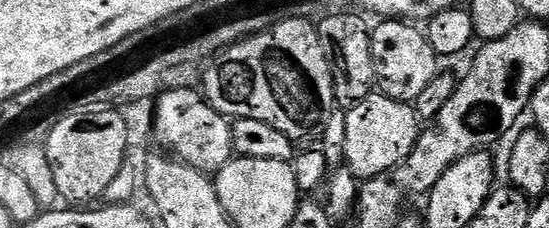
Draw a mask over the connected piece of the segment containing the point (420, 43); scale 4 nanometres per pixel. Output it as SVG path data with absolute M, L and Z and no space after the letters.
M383 20L371 31L373 68L378 89L386 98L413 104L421 91L441 73L441 59L433 52L426 33L407 20Z

